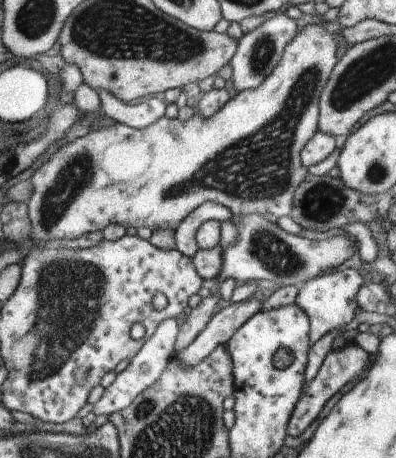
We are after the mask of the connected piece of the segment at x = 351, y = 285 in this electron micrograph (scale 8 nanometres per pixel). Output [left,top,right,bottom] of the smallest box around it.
[297,269,367,343]

